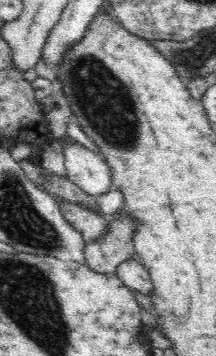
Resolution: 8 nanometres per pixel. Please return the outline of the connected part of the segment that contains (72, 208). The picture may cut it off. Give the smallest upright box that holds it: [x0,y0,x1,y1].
[61,201,112,243]

